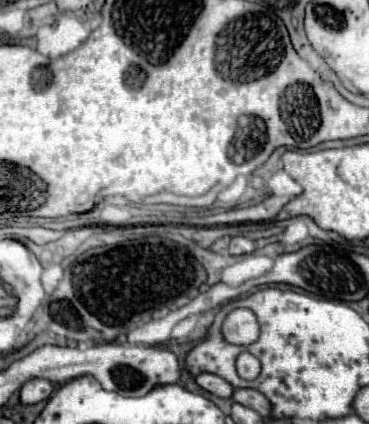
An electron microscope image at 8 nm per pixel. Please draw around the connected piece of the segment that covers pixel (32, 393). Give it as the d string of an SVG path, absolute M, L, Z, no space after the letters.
M34 378L28 380L22 390L20 390L20 404L38 404L48 400L52 394L52 384L50 380L42 380L42 378Z

